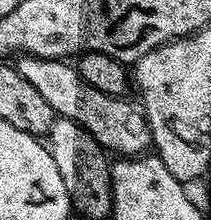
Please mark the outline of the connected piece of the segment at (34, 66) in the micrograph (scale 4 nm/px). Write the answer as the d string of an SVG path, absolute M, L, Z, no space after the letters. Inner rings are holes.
M23 54L17 59L16 69L48 104L52 104L55 115L71 118L80 128L84 128L102 146L103 150L118 156L141 156L151 149L150 125L141 105L129 102L129 97L100 92L92 88L80 76L77 65L61 58L41 58Z

